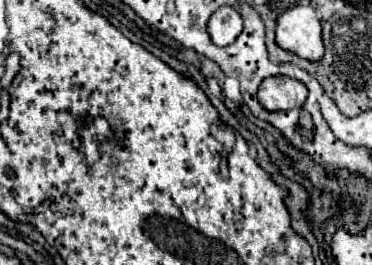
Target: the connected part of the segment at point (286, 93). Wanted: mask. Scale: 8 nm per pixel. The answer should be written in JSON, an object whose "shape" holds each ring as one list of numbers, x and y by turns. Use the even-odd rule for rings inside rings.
{"shape":[[275,75,267,77,259,87,259,103,267,111,287,111,287,109,303,109,307,99,307,87,291,77]]}

